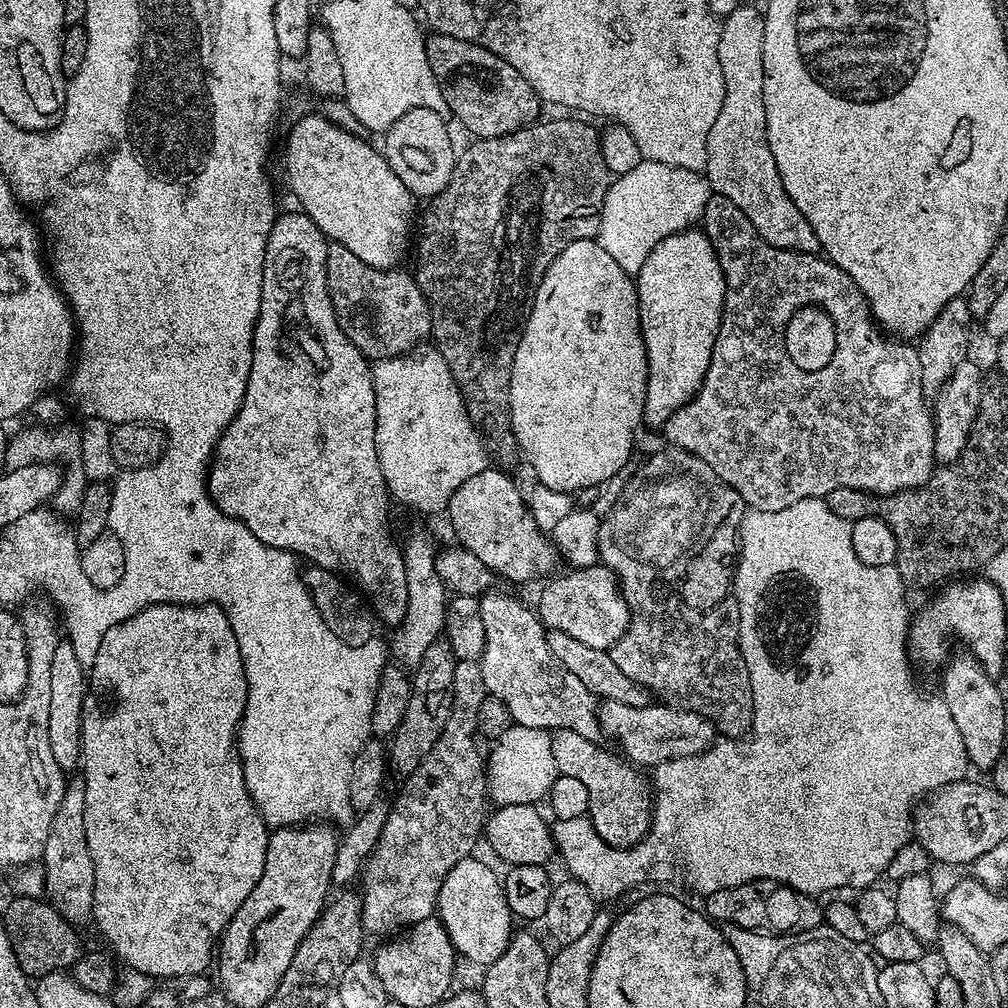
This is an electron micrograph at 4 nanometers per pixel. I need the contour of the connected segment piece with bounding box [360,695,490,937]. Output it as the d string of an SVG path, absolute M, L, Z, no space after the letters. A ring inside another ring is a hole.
M473 695L468 700L460 700L460 708L452 708L438 742L432 744L423 762L403 781L404 790L391 805L388 821L380 831L380 839L362 869L364 892L360 901L360 927L365 933L387 937L429 919L437 911L436 899L446 874L450 874L458 862L469 859L475 853L472 851L476 848L476 839L481 839L490 812L486 760L482 752L480 756L480 748L476 745L477 703L477 697Z

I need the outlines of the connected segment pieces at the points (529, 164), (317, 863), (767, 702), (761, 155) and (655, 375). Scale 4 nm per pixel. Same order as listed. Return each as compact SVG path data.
M545 118L537 119L535 122L527 124L525 128L519 128L514 130L510 134L505 136L495 136L489 140L481 140L479 138L473 139L472 145L468 149L461 151L456 158L456 168L452 171L452 177L450 182L444 189L438 193L438 195L431 197L427 201L428 209L424 212L424 217L419 217L418 220L418 232L420 228L420 241L415 241L414 252L416 248L416 272L414 271L414 279L416 285L420 287L421 292L424 293L429 305L430 305L430 315L432 317L432 331L430 333L431 339L436 339L436 344L434 344L435 351L440 353L441 358L446 362L446 366L452 371L452 376L456 380L456 384L460 387L460 393L464 395L464 402L468 406L468 415L472 417L473 421L478 422L479 427L482 429L483 435L486 437L487 443L490 445L491 451L494 453L494 460L497 465L508 466L504 464L512 464L518 460L518 449L516 447L516 435L512 432L512 415L508 409L508 387L510 386L510 374L512 373L512 363L514 362L514 354L516 353L516 347L520 341L520 334L523 329L524 323L528 320L528 310L532 306L532 297L534 293L538 290L538 286L542 282L542 278L546 274L546 270L554 262L554 258L558 258L558 254L562 254L562 250L566 250L566 246L570 246L572 240L590 240L593 239L600 231L600 211L604 205L604 200L608 196L608 185L610 183L610 173L606 162L602 158L602 150L600 149L600 137L601 133L599 131L595 132L588 124L583 124L583 119L572 118L576 120L544 120Z
M308 822L303 826L280 826L269 835L266 846L266 866L262 870L262 878L258 880L258 886L254 886L250 898L242 902L242 906L224 929L224 935L218 944L218 964L220 960L222 979L238 982L242 978L248 978L248 968L254 968L254 952L266 952L266 948L270 948L270 952L298 951L308 931L319 920L329 899L328 888L333 887L332 875L338 836L326 825L312 823Z
M828 536L828 544L820 544L820 552L812 552L812 568L804 568L804 560L796 560L796 568L780 568L780 576L764 576L764 586L760 586L758 582L734 582L734 595L736 605L738 606L738 614L740 615L740 652L744 655L746 670L750 674L750 686L752 687L752 697L754 698L754 714L752 715L752 726L750 729L750 735L753 736L753 740L746 743L737 743L734 741L737 739L726 736L717 739L703 753L680 756L678 759L670 759L655 765L652 770L654 772L652 786L655 792L655 798L653 801L653 817L648 839L645 838L630 848L624 848L624 856L620 856L620 860L624 860L624 864L620 864L620 868L624 868L624 876L620 876L620 868L616 868L616 876L612 876L612 880L604 880L604 876L600 876L600 872L604 872L604 848L609 845L602 839L600 842L600 852L596 852L596 856L588 856L588 860L596 860L596 864L600 864L600 868L596 868L596 880L592 880L592 876L588 876L588 884L585 888L591 896L594 897L596 894L596 888L600 888L600 892L608 892L608 888L612 888L612 892L617 892L620 897L623 897L628 893L628 890L640 884L646 882L668 882L677 876L679 870L686 874L691 886L702 891L702 894L710 894L726 888L736 888L738 885L752 883L761 878L769 882L775 882L780 886L787 886L795 892L801 892L813 898L820 898L823 892L832 892L835 888L846 887L847 884L860 884L859 886L875 885L879 881L876 879L883 872L887 873L891 869L892 860L898 854L898 850L902 850L902 846L909 843L914 805L917 801L935 792L937 788L945 788L947 784L952 784L955 780L963 780L969 775L968 758L970 759L970 748L964 742L958 727L955 726L950 710L944 705L942 699L936 696L935 698L932 696L923 696L916 689L915 682L912 681L912 668L908 665L908 656L910 660L910 649L908 646L910 611L908 612L908 604L904 601L904 587L906 587L906 581L901 576L899 567L891 564L887 564L886 566L866 566L866 562L862 562L858 558L858 554L854 554L854 546L852 544L836 544L836 536Z
M759 7L736 8L728 17L723 17L718 58L724 79L724 101L722 110L718 110L718 118L714 118L714 126L710 126L703 171L709 189L734 202L766 242L789 252L819 253L818 238L802 210L798 210L790 194L786 194L774 154L770 154L764 109L763 41L764 17Z
M693 226L666 236L656 244L646 262L642 262L642 270L634 277L634 283L640 307L640 329L648 355L648 385L644 399L643 423L662 426L677 409L695 397L704 380L724 313L726 282L720 256L714 250L710 238L699 227Z

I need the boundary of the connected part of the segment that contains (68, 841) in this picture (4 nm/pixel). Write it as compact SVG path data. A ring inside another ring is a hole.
M69 779L64 789L64 797L60 799L60 809L54 814L54 822L44 843L42 857L44 888L49 896L47 899L63 909L62 915L69 922L84 919L87 921L94 898L94 862L90 858L90 846L86 842L85 802L83 779Z

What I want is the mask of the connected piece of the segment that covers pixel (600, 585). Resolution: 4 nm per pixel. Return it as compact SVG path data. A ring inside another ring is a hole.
M597 562L590 568L568 570L565 576L560 575L553 575L540 592L541 625L554 632L570 634L570 638L591 648L611 648L627 632L630 623L628 602L618 591L614 573Z

